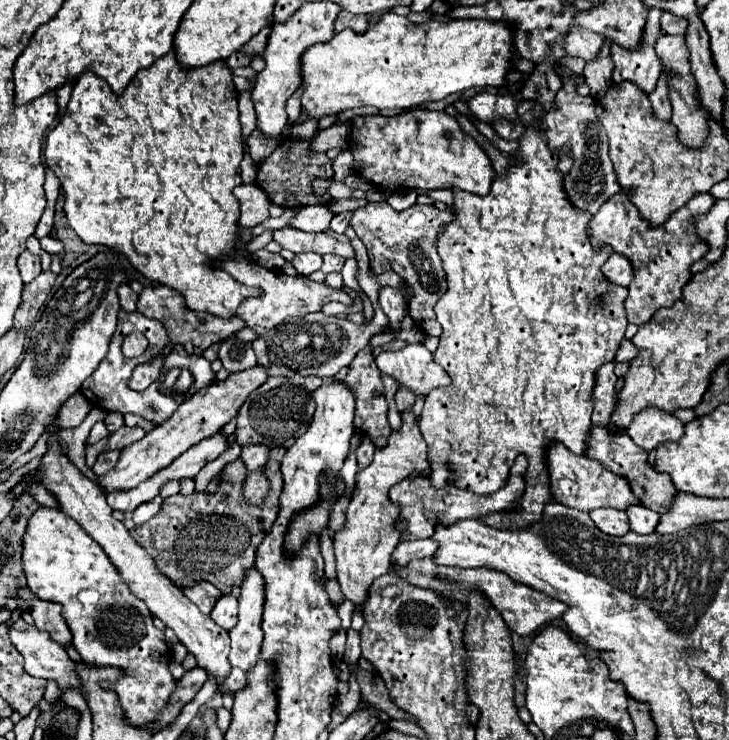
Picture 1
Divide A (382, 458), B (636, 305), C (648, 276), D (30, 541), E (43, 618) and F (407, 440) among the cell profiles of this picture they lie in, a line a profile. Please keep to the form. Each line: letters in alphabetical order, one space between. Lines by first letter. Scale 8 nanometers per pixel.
A F
B C
D
E

